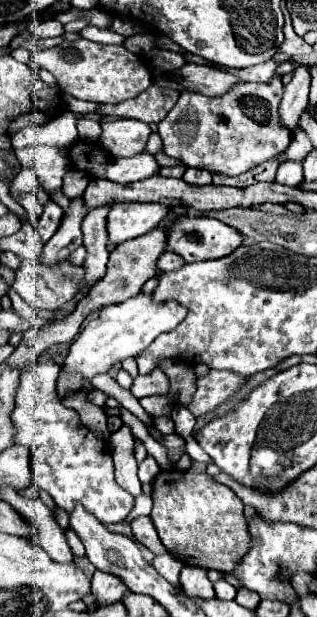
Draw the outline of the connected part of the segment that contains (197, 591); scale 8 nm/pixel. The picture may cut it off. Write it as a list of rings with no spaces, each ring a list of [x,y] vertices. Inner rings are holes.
[[[185,565],[181,569],[181,587],[191,599],[209,601],[215,597],[213,583],[207,579],[207,571],[197,565]]]

